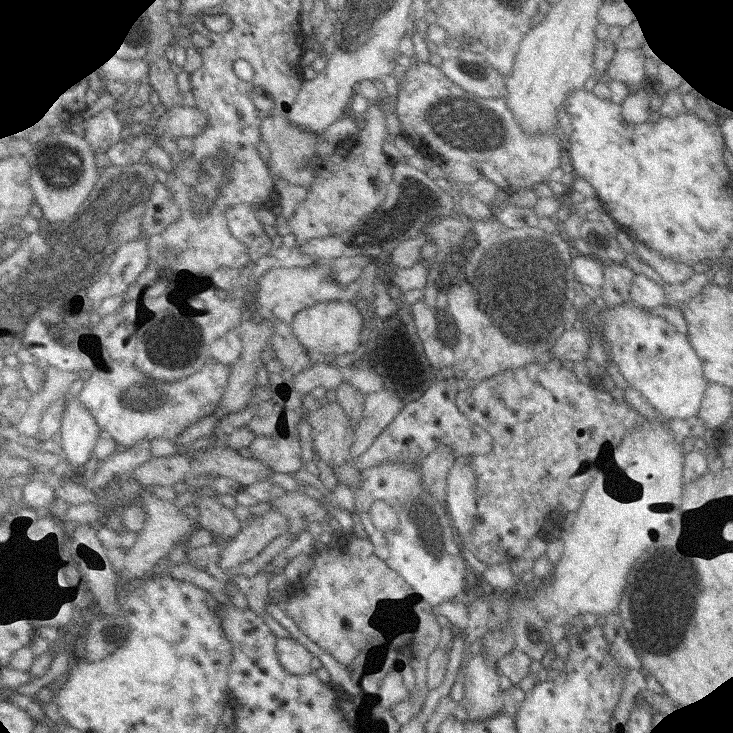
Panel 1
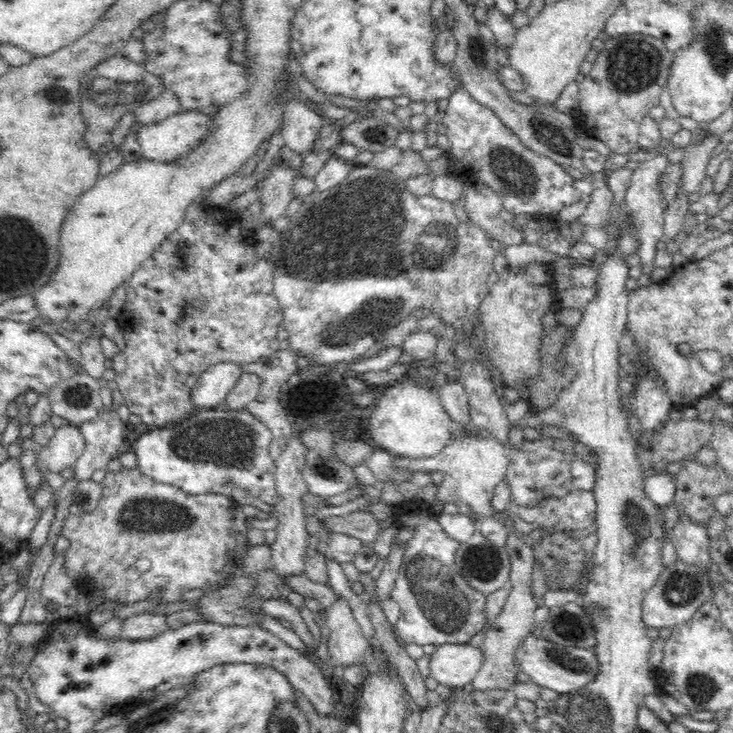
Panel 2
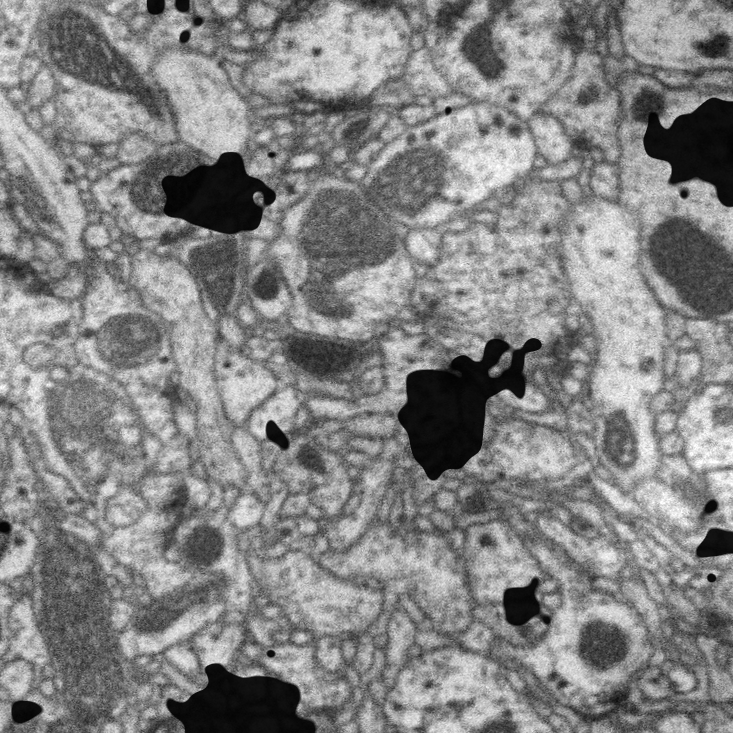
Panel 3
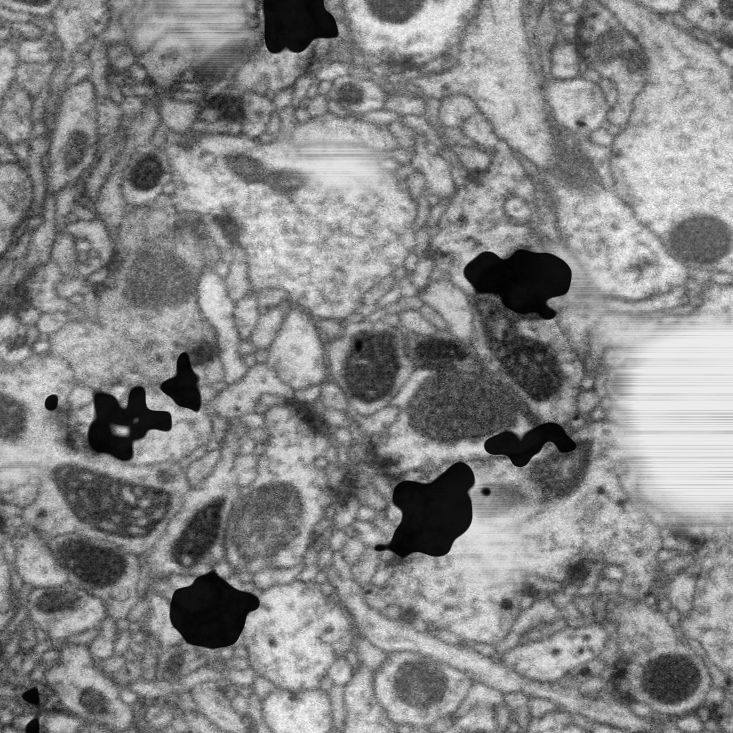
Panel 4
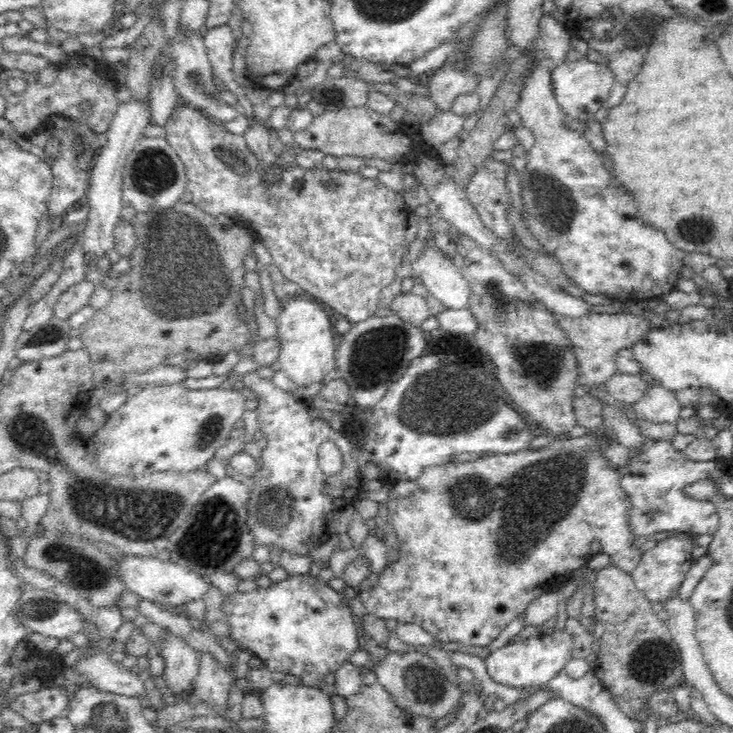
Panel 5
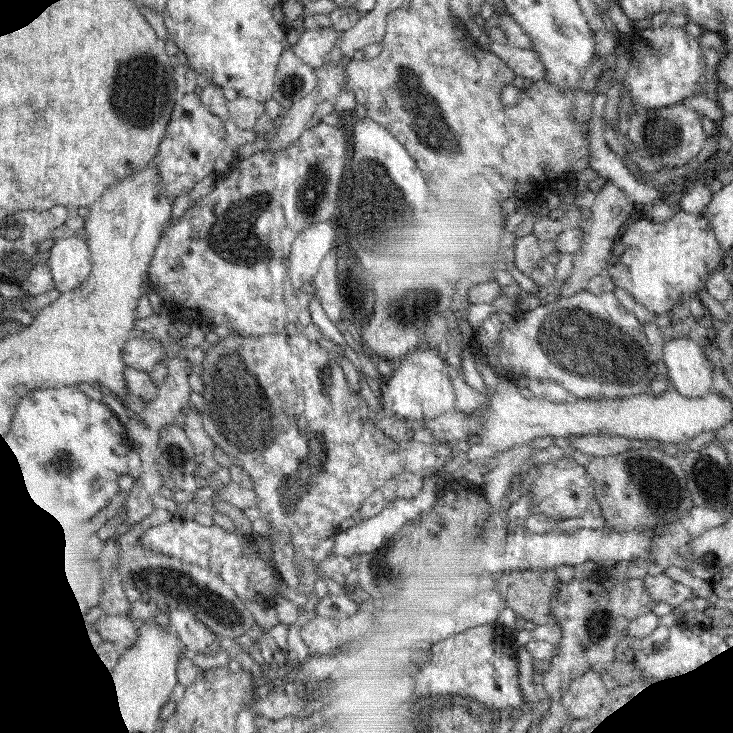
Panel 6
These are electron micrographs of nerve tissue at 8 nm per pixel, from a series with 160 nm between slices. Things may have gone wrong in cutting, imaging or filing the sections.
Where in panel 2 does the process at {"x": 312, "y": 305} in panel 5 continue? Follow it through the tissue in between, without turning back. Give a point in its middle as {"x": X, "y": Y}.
{"x": 407, "y": 421}

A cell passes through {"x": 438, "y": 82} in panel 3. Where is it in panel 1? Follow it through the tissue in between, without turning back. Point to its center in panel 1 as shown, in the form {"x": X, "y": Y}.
{"x": 670, "y": 272}

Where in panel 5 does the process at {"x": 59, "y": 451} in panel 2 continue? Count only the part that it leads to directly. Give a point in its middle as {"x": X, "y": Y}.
{"x": 659, "y": 404}

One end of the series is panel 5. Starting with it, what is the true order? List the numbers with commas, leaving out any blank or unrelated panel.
5, 4, 6, 2, 1, 3

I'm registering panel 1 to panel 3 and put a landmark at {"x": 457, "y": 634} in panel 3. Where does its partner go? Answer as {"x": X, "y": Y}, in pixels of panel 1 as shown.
{"x": 244, "y": 610}

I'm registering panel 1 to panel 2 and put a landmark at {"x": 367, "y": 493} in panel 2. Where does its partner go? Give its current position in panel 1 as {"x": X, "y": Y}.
{"x": 303, "y": 405}

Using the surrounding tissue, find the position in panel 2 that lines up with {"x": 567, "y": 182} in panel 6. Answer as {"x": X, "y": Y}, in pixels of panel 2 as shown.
{"x": 289, "y": 613}

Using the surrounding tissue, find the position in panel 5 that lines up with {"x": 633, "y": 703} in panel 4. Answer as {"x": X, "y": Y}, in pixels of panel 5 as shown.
{"x": 615, "y": 690}

